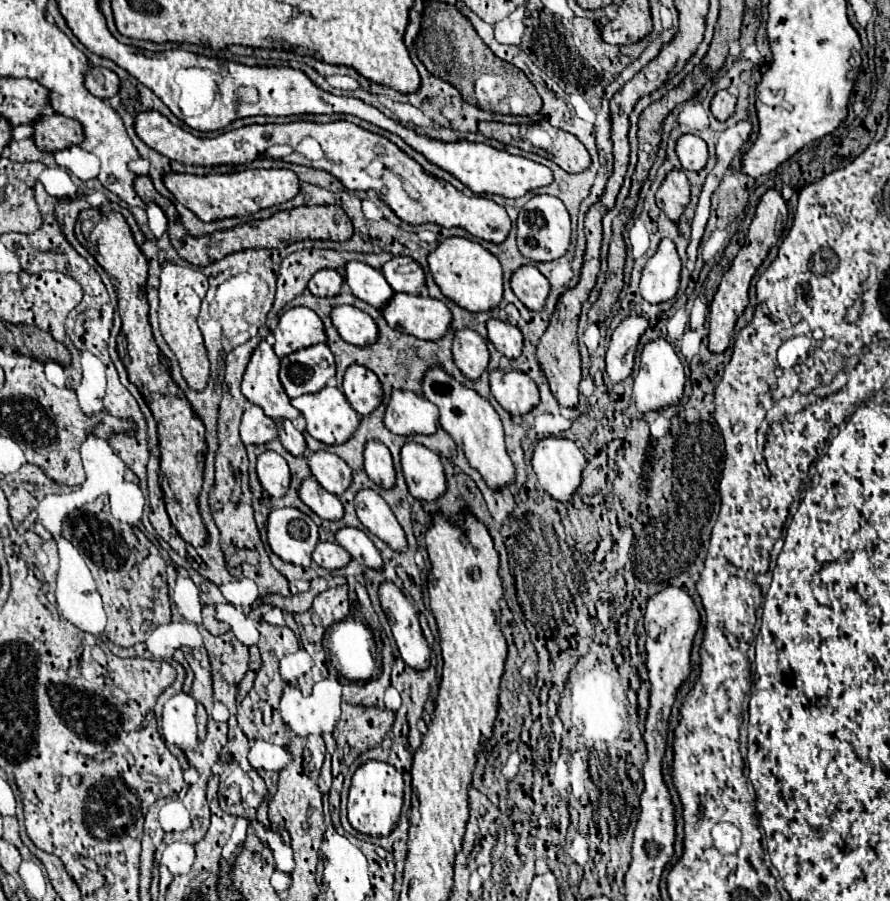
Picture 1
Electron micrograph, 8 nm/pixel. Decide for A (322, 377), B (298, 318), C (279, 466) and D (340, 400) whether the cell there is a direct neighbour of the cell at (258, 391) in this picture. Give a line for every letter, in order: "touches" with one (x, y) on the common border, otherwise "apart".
A: touches (281, 382)
B: touches (274, 351)
C: apart
D: touches (294, 407)

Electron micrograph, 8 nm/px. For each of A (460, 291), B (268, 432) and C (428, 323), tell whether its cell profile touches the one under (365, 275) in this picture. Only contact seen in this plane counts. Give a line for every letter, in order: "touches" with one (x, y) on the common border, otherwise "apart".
A: apart
B: apart
C: touches (386, 301)

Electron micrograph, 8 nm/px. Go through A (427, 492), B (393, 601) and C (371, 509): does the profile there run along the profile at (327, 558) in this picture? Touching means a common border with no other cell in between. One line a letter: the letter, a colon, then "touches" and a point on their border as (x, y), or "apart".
A: apart
B: apart
C: apart

